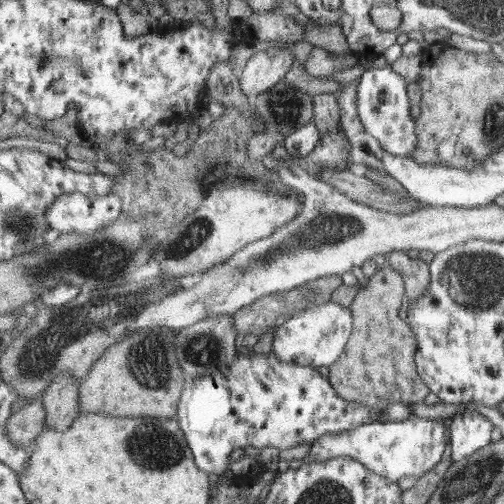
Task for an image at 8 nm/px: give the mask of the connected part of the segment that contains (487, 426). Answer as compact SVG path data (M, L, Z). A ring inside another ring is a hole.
M462 409L447 421L451 434L450 452L454 461L462 460L493 442L494 423L478 410Z

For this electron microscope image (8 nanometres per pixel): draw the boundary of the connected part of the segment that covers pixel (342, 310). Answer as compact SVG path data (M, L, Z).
M333 301L315 307L310 306L278 326L273 343L274 352L280 355L280 359L284 359L288 363L317 368L320 366L331 367L346 352L356 322L354 314L351 307L344 307Z

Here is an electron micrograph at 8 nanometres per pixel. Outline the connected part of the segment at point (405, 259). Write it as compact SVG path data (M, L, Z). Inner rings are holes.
M404 250L390 252L386 263L401 274L405 282L405 297L416 299L424 296L430 283L429 263L424 258L414 259Z

